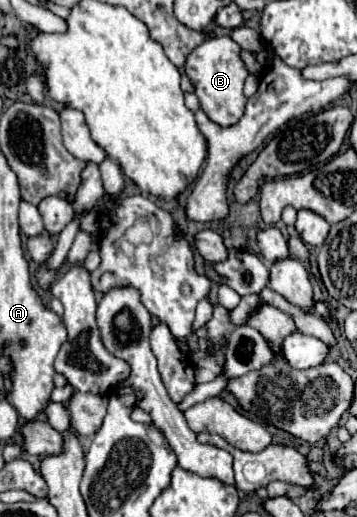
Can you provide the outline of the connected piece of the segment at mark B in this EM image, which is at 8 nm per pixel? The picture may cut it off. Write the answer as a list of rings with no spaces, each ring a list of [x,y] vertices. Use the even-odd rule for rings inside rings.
[[[230,37],[206,39],[202,45],[198,45],[188,55],[186,75],[190,77],[190,81],[196,87],[196,95],[200,99],[204,113],[214,123],[228,127],[228,125],[234,125],[242,117],[244,105],[248,101],[242,93],[242,85],[244,85],[244,79],[248,77],[248,71],[240,59],[240,45],[238,43],[234,43]]]

